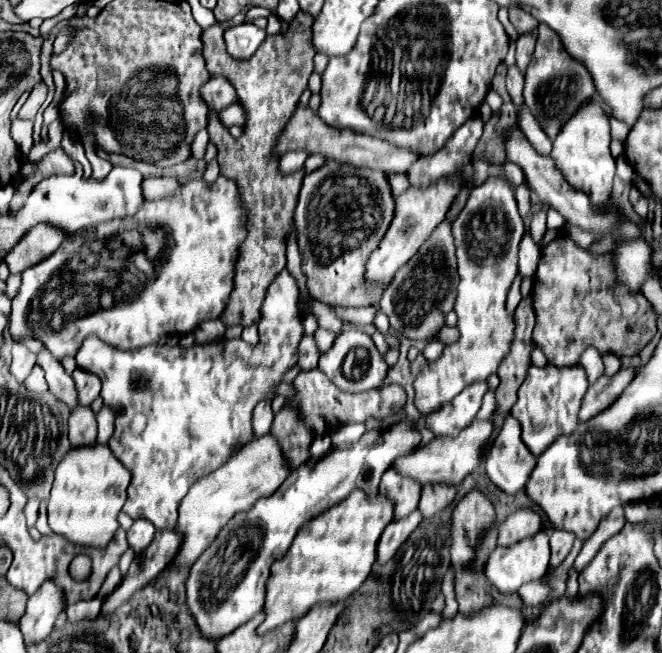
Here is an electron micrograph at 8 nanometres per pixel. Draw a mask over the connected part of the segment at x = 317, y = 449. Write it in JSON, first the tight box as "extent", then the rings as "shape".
{"extent":[310,435,330,457],"shape":[[[324,435],[324,439],[314,439],[310,445],[310,457],[320,457],[330,449],[330,437]]]}

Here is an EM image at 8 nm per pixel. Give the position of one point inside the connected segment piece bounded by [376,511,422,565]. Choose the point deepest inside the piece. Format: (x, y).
(397, 532)

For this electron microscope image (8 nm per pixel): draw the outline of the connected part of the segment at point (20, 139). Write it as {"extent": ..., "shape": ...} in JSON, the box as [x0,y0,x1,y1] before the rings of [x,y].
{"extent":[12,119,32,155],"shape":[[[14,119],[12,121],[12,137],[16,137],[16,143],[20,143],[20,149],[24,155],[28,155],[32,143],[32,121]]]}

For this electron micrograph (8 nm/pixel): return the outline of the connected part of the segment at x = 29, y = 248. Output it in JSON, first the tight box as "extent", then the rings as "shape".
{"extent":[4,223,68,273],"shape":[[[38,223],[30,227],[30,231],[6,255],[4,261],[8,263],[10,273],[20,273],[24,271],[24,267],[32,267],[40,263],[40,259],[46,259],[48,255],[52,255],[66,239],[68,235],[58,227],[52,227],[50,223]]]}

